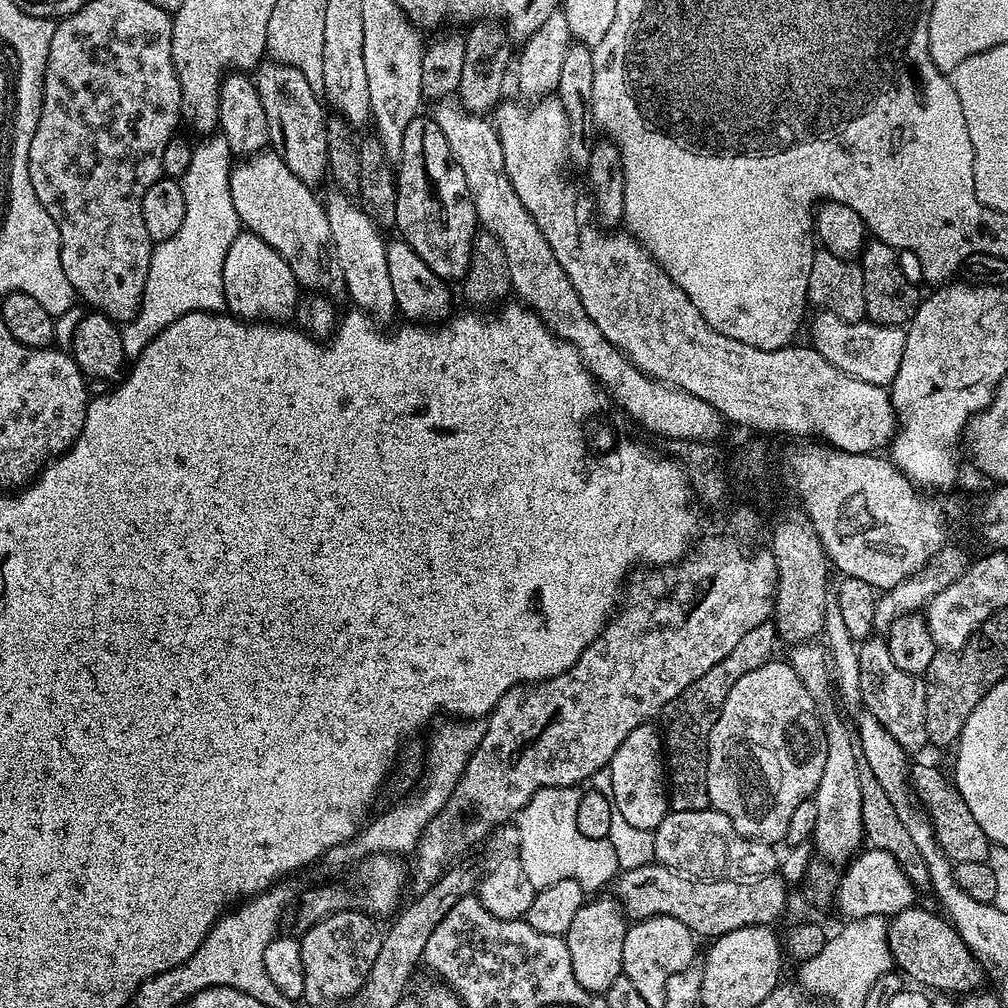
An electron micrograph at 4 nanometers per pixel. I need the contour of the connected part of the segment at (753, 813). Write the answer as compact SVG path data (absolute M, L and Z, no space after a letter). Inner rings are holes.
M779 658L767 660L758 666L758 670L750 670L750 674L742 674L742 678L734 682L714 722L714 730L710 730L706 770L708 803L730 818L738 834L751 840L783 841L794 806L813 799L822 776L824 756L824 729L816 715L816 703L810 698L806 686L802 686L794 674L791 663L784 661L783 664ZM776 803L781 804L780 809L776 809Z

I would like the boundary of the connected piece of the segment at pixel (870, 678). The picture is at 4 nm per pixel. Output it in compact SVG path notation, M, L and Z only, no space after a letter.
M869 638L859 645L860 654L860 695L859 703L902 746L905 752L915 754L920 747L928 744L928 735L924 725L926 702L924 701L923 687L918 683L917 677L906 674L894 666L890 658L890 650L883 639Z

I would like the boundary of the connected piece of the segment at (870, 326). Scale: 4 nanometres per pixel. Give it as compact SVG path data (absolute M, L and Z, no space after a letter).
M823 310L815 313L812 320L811 347L815 348L826 362L830 362L847 376L858 378L881 386L891 385L898 366L902 364L902 354L906 346L906 331L891 324L873 324L871 320L841 320L833 312Z

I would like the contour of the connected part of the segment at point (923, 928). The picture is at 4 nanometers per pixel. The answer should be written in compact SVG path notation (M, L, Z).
M920 907L908 908L889 921L888 949L895 967L907 979L912 978L918 983L915 985L925 989L934 988L942 991L939 992L942 994L954 992L956 996L963 996L977 991L983 985L983 965L945 917L938 914L936 916Z

